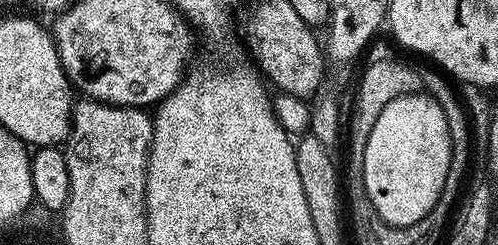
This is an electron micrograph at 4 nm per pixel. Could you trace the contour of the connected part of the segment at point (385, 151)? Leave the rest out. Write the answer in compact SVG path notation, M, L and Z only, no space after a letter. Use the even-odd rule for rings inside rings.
M426 92L401 95L380 112L364 148L364 188L367 189L372 206L387 227L411 226L430 215L440 200L444 180L448 180L450 147L448 120L437 97L429 98Z

